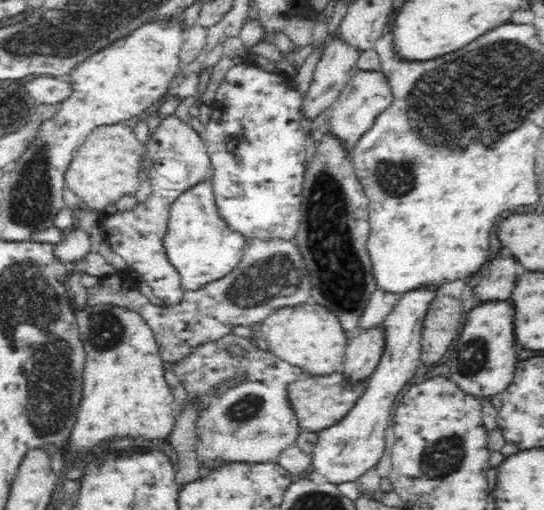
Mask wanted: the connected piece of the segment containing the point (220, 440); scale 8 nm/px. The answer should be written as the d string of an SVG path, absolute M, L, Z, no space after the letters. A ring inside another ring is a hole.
M232 332L217 341L201 344L171 366L188 394L188 401L198 399L201 411L196 421L195 445L198 460L208 471L232 462L277 462L280 453L295 444L302 429L288 401L287 386L305 378L301 368L253 346L248 337ZM230 345L240 345L240 358L229 352ZM226 379L234 379L234 386L219 388Z

